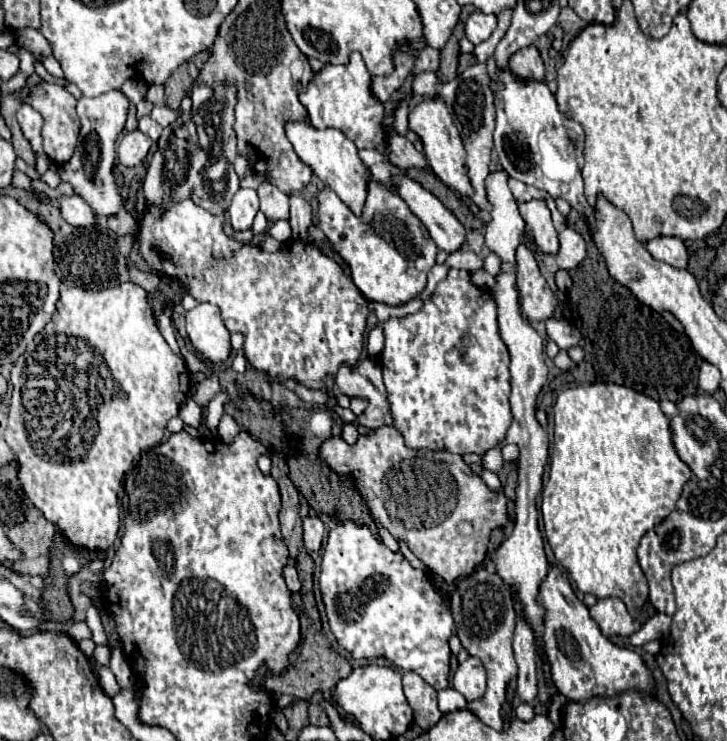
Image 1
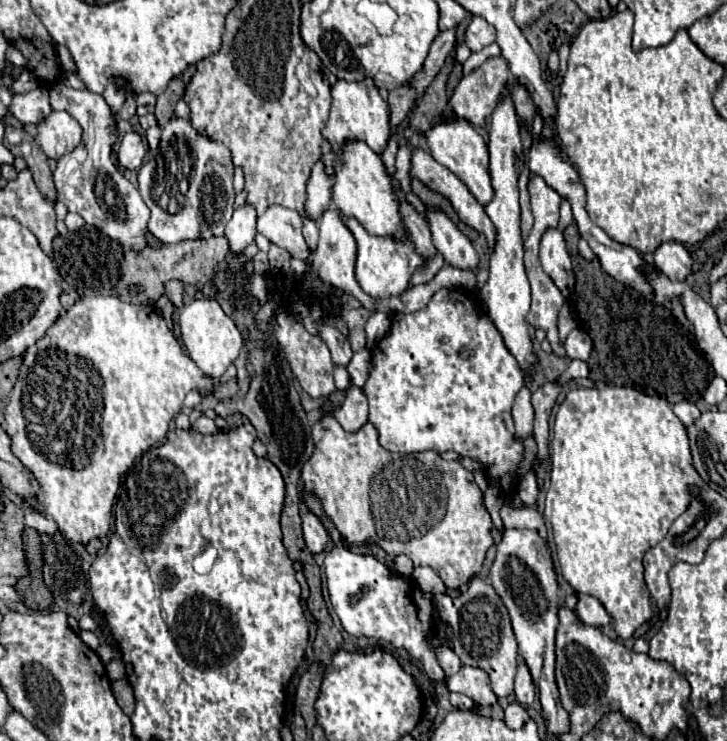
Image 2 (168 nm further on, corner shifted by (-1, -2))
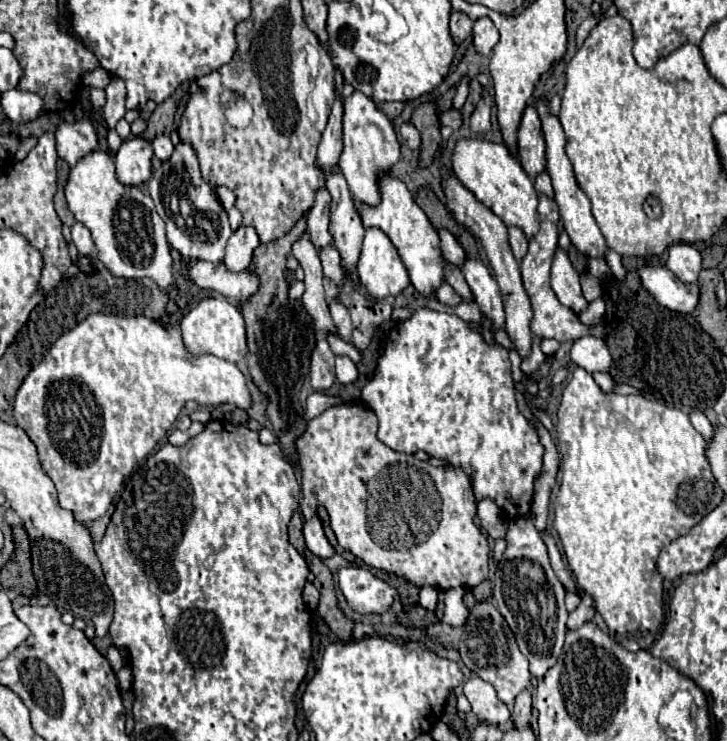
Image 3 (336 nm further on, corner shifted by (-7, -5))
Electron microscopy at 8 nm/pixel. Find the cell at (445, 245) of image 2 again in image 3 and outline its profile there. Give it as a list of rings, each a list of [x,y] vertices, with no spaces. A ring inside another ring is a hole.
[[[468,258],[464,262],[462,274],[464,274],[482,314],[492,322],[492,328],[502,330],[504,328],[504,306],[502,306],[502,298],[500,298],[496,280],[488,272],[488,268],[480,260]]]

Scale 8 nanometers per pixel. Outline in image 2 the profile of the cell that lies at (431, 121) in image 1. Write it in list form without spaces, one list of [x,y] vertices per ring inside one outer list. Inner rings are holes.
[[[444,115],[432,129],[424,133],[424,139],[432,157],[444,167],[448,167],[468,187],[468,191],[478,199],[478,203],[486,205],[492,199],[494,191],[492,191],[490,175],[488,175],[488,147],[466,119]]]

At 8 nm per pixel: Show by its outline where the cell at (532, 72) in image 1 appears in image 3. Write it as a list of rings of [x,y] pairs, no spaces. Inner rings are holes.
[[[526,108],[520,128],[518,128],[518,162],[530,178],[536,178],[546,170],[546,142],[542,132],[542,122],[536,108]]]

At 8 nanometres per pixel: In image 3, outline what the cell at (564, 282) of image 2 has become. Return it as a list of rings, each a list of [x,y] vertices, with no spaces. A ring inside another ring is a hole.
[[[560,248],[556,250],[554,262],[552,262],[552,288],[558,296],[558,300],[564,306],[568,306],[572,312],[580,314],[588,308],[588,302],[580,290],[578,272],[574,270],[572,262],[568,260],[568,254]]]

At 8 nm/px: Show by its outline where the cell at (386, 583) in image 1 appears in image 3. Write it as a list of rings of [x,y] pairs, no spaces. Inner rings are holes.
[[[340,568],[338,580],[348,604],[362,614],[386,612],[396,598],[396,590],[392,586],[364,568]]]

